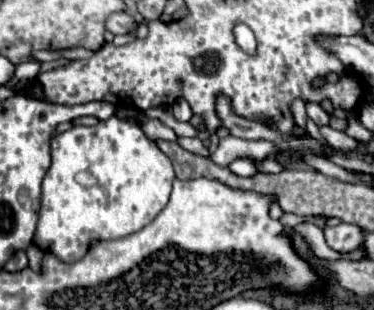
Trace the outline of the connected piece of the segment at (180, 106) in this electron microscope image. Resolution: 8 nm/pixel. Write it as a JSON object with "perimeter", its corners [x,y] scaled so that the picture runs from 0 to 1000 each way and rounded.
{"perimeter":[[[479,316],[479,323],[463,335],[463,374],[468,374],[479,394],[505,394],[505,387],[511,387],[516,361],[511,361],[511,348],[505,348],[505,335],[500,335],[495,316]]]}

